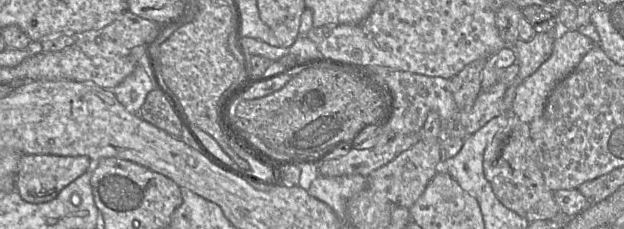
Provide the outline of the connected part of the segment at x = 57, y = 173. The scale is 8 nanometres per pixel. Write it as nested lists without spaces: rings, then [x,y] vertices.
[[[23,155],[16,172],[16,191],[26,202],[49,202],[56,198],[63,188],[91,170],[93,163],[87,156]]]

